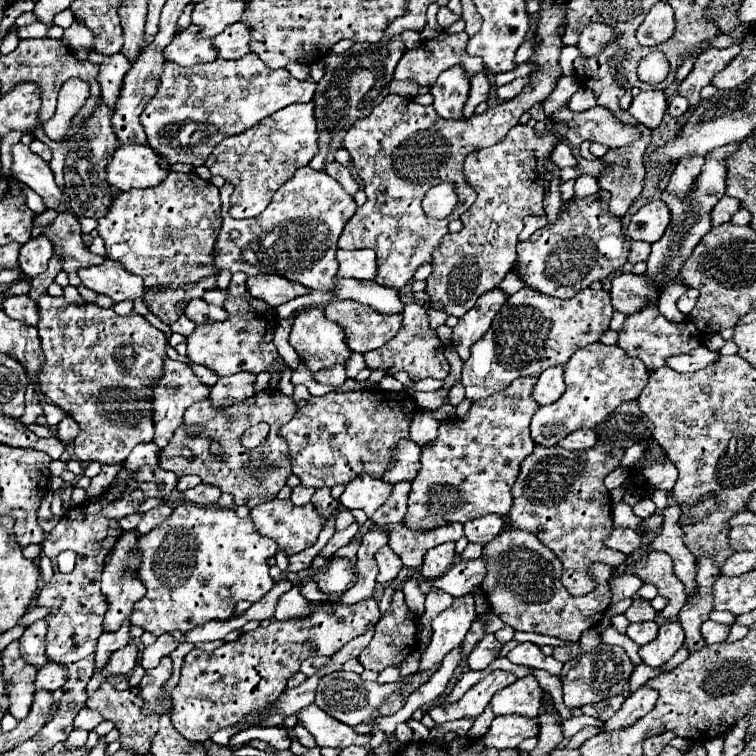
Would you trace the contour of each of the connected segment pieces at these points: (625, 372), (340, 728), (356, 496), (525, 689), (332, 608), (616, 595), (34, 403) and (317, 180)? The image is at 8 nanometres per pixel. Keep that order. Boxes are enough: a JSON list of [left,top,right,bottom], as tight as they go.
[[531,343,649,447],[297,703,371,749],[339,475,393,517],[491,675,543,719],[171,559,381,741],[609,571,641,605],[17,383,43,427],[213,167,405,315]]

